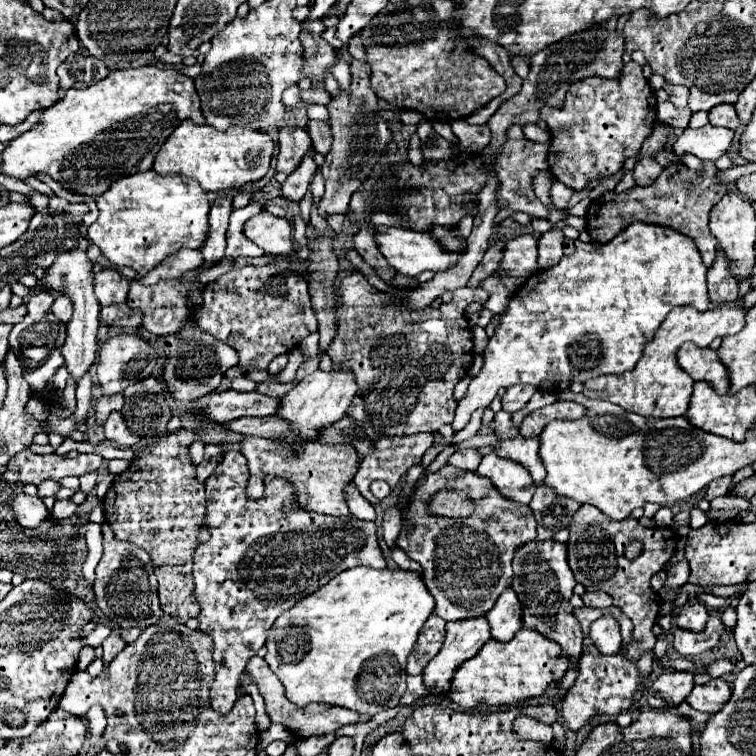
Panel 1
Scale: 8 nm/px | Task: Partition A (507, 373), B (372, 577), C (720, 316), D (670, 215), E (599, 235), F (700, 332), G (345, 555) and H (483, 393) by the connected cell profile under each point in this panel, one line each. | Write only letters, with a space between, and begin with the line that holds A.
A H
B
C F
D E
G

